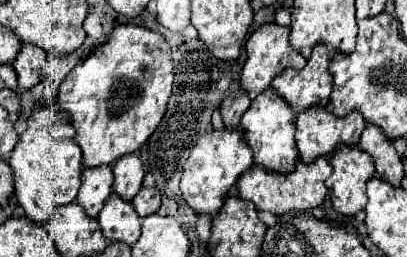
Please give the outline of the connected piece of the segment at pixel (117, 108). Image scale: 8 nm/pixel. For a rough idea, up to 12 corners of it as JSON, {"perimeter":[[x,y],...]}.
{"perimeter":[[119,24],[61,82],[85,166],[139,150],[161,122],[173,60]]}

